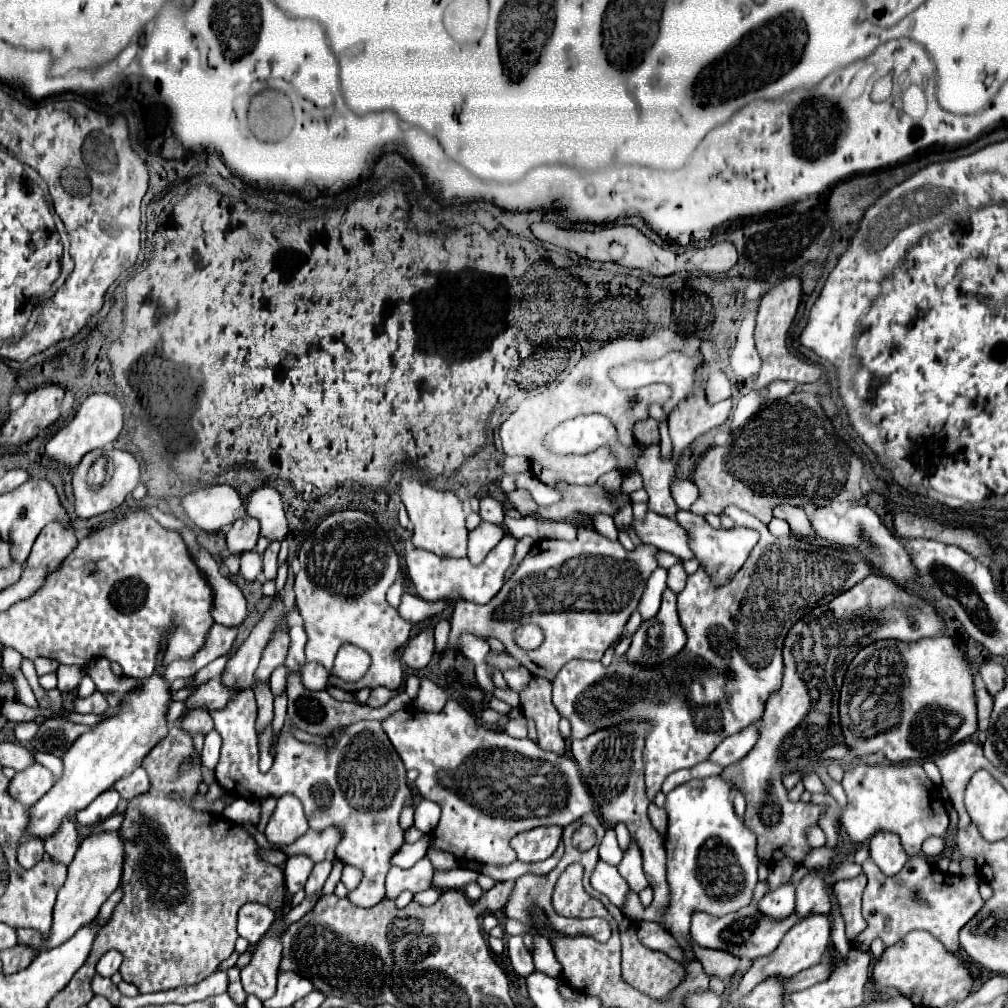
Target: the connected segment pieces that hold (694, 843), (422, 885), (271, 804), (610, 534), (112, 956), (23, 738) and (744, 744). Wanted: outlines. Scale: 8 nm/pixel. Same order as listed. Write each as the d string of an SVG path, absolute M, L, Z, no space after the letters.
M718 778L690 780L680 784L670 794L666 794L666 812L668 812L668 832L666 832L666 880L670 888L670 900L666 912L662 916L664 930L674 936L680 950L684 952L684 960L692 962L694 952L690 944L690 918L694 912L706 912L710 916L726 916L730 912L738 912L740 908L752 904L754 886L758 882L758 856L756 856L756 836L744 826L744 822L736 816L732 806L732 786Z
M422 858L412 868L390 868L386 878L386 896L384 900L396 900L400 892L410 890L412 894L422 892L432 886L432 864L428 858Z
M264 798L262 800L262 818L260 818L260 824L256 827L259 832L264 833L266 824L270 820L274 808L276 808L276 798Z
M596 514L594 516L594 524L596 524L596 530L606 536L608 540L618 540L618 530L614 526L614 520L606 514Z
M110 950L110 952L106 952L100 958L100 962L96 966L96 974L100 974L100 976L112 976L114 972L118 972L120 964L122 964L122 954Z
M34 721L16 724L14 733L16 739L22 744L29 744L38 730L38 724Z
M760 722L742 730L742 734L738 732L734 736L726 738L724 742L720 742L716 746L716 750L710 754L710 762L718 764L718 766L730 766L730 764L742 760L742 756L746 756L746 752L750 752L750 748L758 740L758 724Z

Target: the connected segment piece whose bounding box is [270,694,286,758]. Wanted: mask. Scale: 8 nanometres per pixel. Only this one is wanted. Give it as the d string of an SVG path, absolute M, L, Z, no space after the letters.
M286 694L276 696L276 700L274 700L274 720L272 720L274 738L272 738L272 746L270 746L272 758L274 758L274 754L276 754L276 742L278 742L278 736L280 736L282 726L284 726L284 720L286 720Z

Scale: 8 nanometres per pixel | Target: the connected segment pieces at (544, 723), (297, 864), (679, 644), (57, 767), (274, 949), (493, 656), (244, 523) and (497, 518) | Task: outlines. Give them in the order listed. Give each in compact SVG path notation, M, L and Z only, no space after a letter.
M532 676L528 686L520 692L520 708L526 716L532 716L532 720L536 722L538 746L548 752L564 754L566 744L558 732L560 714L556 712L552 700L550 700L550 692L552 690L548 690L546 680Z
M292 856L288 858L286 866L284 866L284 874L286 874L286 888L290 894L296 894L300 888L304 888L310 872L312 872L310 860L306 860L306 856Z
M666 588L662 594L662 606L658 614L642 622L626 654L634 662L654 666L662 664L664 660L680 652L684 644L686 644L686 634L678 620L676 594L670 588Z
M34 752L34 758L36 758L36 762L44 764L57 780L60 778L60 772L62 772L62 762L60 762L60 758L56 758L56 756L52 756L52 754L46 754L46 752Z
M282 916L276 918L272 930L258 942L258 948L250 960L248 966L242 968L242 986L246 994L254 994L258 1000L268 1000L276 992L276 976L278 976L278 964L280 964L280 936L274 934L274 928L282 922Z
M488 652L488 656L486 656L486 664L488 664L488 668L520 668L522 664L518 662L518 660L514 660L512 656L508 656L508 654L496 654L496 652Z
M244 516L236 520L226 532L226 544L228 544L230 554L254 550L258 542L258 532L260 532L260 524L252 516Z
M492 498L492 514L488 514L486 512L486 518L488 518L488 522L492 522L492 524L496 524L496 526L500 526L502 530L504 530L504 534L510 534L510 530L508 530L508 526L504 524L504 514L502 514L502 504L498 502L498 500L494 500Z

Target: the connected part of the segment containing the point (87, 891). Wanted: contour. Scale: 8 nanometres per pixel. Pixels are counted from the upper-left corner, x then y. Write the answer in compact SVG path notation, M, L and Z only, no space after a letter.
M102 832L96 836L88 836L80 844L74 862L68 866L68 878L66 878L64 886L58 890L52 928L50 928L48 936L42 940L42 950L60 946L68 938L72 938L82 926L86 926L88 922L92 922L96 918L100 906L108 900L108 896L120 884L122 860L124 860L122 836L118 836L116 832Z

